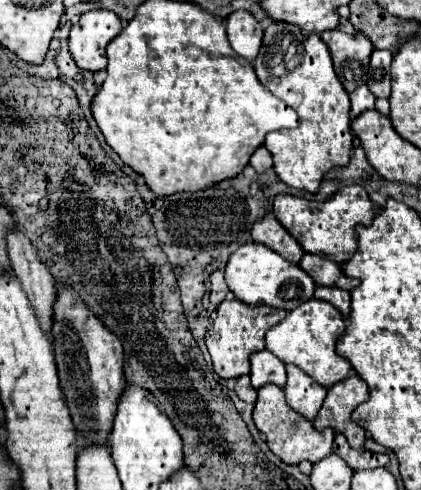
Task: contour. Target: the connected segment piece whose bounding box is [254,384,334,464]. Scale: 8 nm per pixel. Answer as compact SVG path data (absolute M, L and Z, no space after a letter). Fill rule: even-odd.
M266 384L258 390L258 400L254 406L254 424L266 436L268 448L286 464L300 464L302 460L316 464L324 456L332 454L332 444L334 444L332 428L318 432L304 416L300 416L288 406L284 390L274 384Z

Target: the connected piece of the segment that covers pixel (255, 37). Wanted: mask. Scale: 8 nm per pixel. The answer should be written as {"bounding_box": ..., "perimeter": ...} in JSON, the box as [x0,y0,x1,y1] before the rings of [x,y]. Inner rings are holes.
{"bounding_box":[226,10,262,60],"perimeter":[[[236,10],[226,18],[230,46],[246,60],[254,60],[262,44],[262,26],[248,10]]]}

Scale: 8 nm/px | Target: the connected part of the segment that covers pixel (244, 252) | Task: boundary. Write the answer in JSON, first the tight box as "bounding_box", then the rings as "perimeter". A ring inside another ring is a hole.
{"bounding_box":[226,242,316,310],"perimeter":[[[256,242],[244,244],[230,256],[226,264],[226,284],[234,292],[234,296],[246,304],[252,304],[252,306],[266,304],[266,306],[276,306],[284,310],[294,310],[306,300],[310,300],[316,288],[314,280],[298,264],[288,262],[274,250]]]}

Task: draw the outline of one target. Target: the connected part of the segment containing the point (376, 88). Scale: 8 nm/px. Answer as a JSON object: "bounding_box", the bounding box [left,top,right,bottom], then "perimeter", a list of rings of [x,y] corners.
{"bounding_box":[368,50,390,98],"perimeter":[[[373,50],[368,88],[376,98],[390,98],[390,50]]]}

